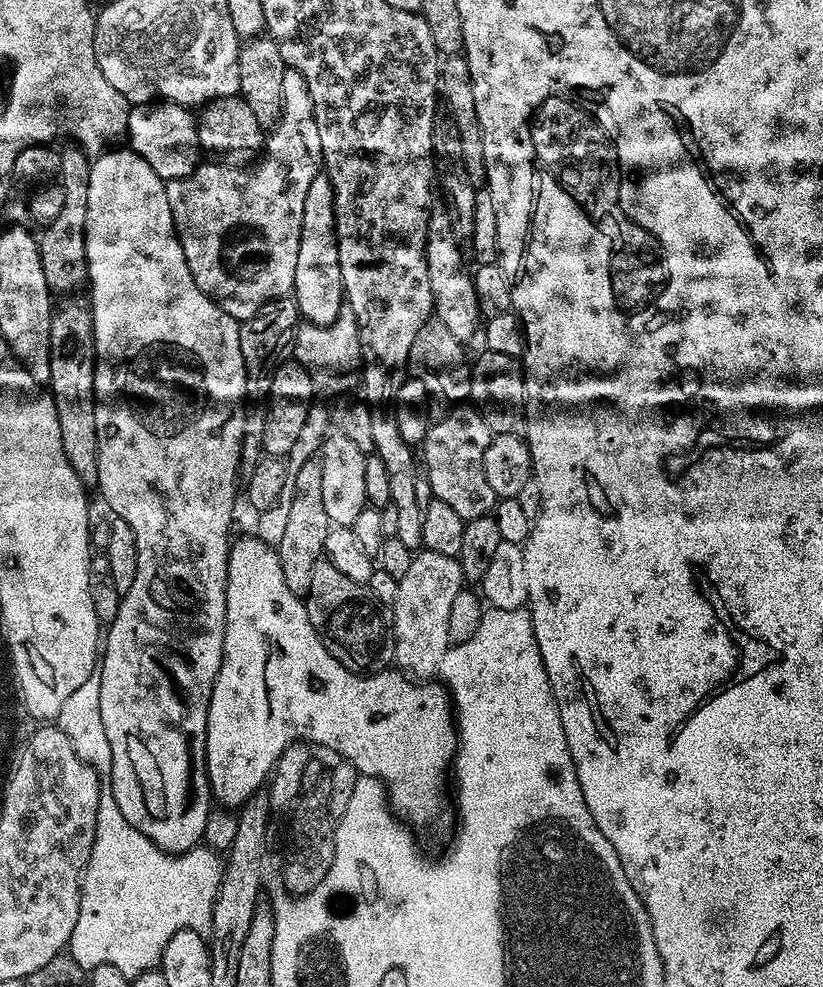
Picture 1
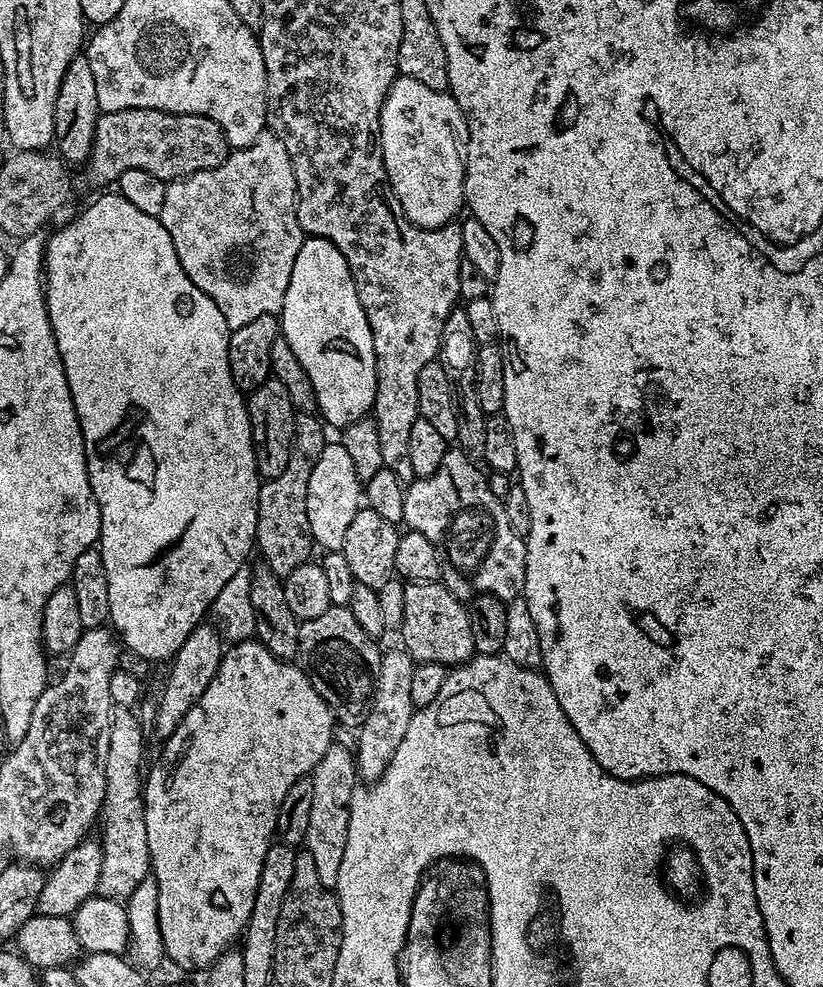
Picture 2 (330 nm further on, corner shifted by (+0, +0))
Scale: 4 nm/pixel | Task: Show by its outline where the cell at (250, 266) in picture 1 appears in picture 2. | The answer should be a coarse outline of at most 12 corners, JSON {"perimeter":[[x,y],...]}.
{"perimeter":[[271,134],[159,218],[229,329],[276,316],[306,238]]}

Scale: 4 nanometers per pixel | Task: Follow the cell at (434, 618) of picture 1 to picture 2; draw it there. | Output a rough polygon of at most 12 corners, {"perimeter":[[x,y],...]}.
{"perimeter":[[385,651],[354,755],[382,778],[414,711],[407,651]]}

